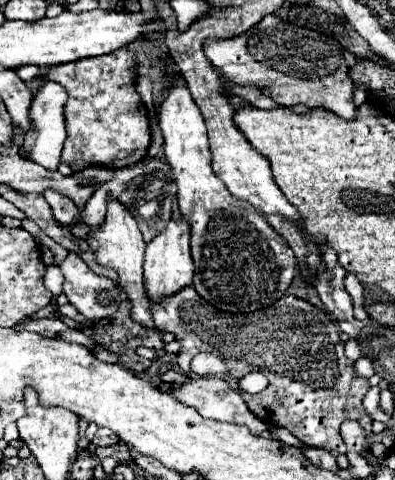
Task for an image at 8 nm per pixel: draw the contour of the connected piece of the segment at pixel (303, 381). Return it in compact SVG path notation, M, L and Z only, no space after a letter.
M185 286L177 294L161 298L161 302L151 302L151 314L153 314L155 324L161 326L163 332L173 332L177 342L181 344L177 364L185 374L189 374L191 358L199 352L211 352L225 360L225 364L229 368L229 384L233 388L237 388L237 380L243 378L245 374L263 372L269 380L269 386L261 394L249 396L247 406L255 416L265 420L269 426L281 424L293 436L297 436L303 444L331 452L331 450L343 450L343 446L345 446L339 431L342 418L346 418L358 421L369 433L365 434L367 446L371 446L375 442L375 434L371 432L373 419L361 404L363 396L369 390L367 380L357 378L353 374L353 362L345 358L343 342L339 340L339 330L327 312L323 312L295 296L283 296L269 310L261 310L251 316L233 316L233 314L225 314L225 312L209 306L209 302L199 298L199 294L193 290L193 286Z

